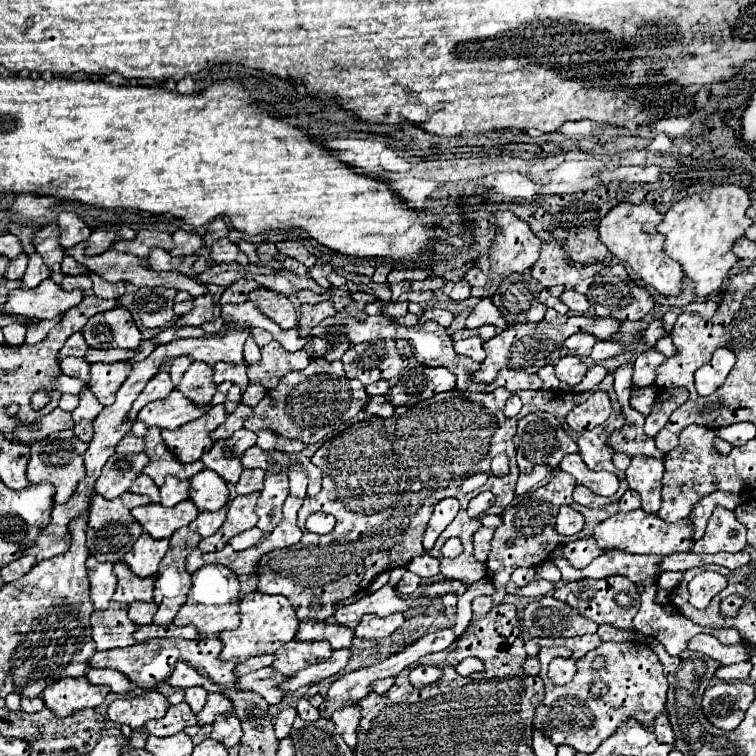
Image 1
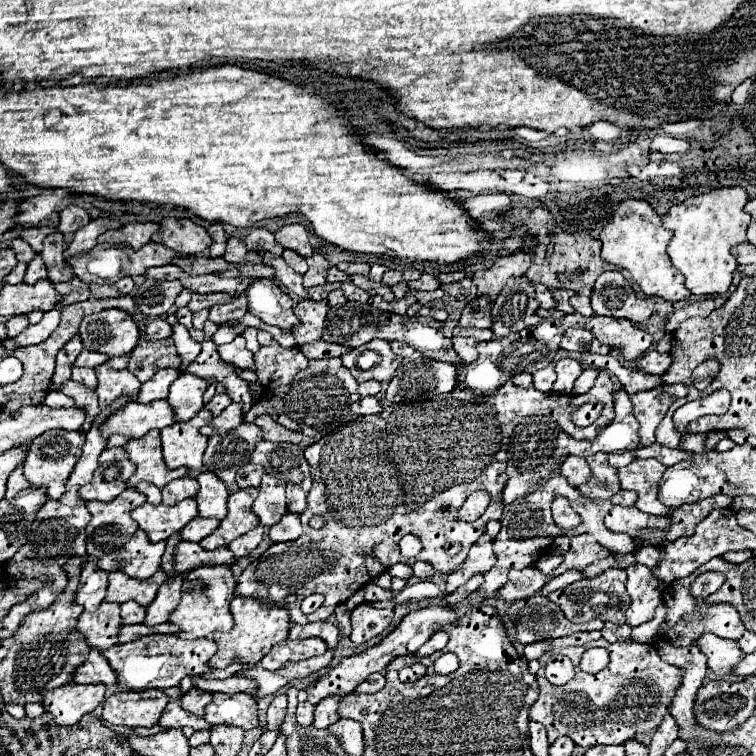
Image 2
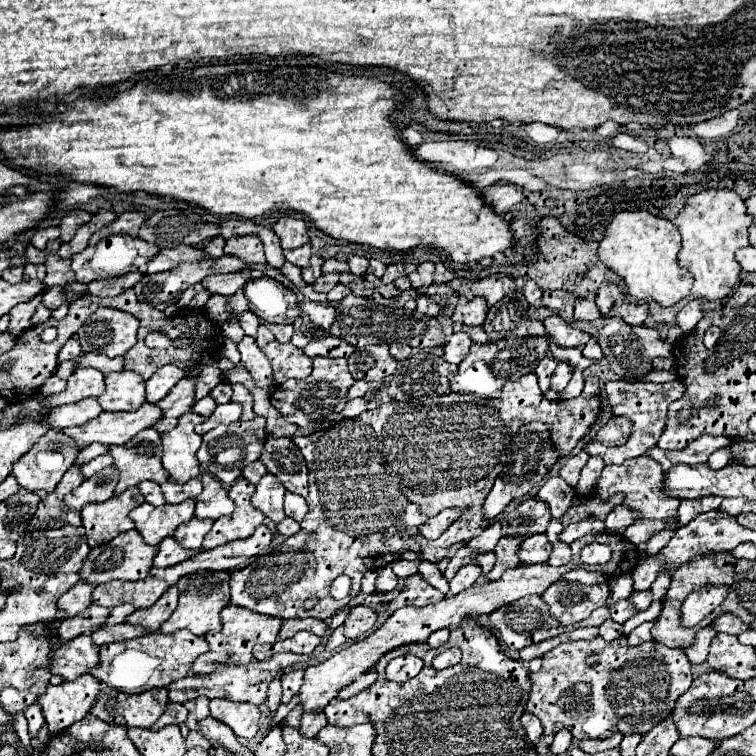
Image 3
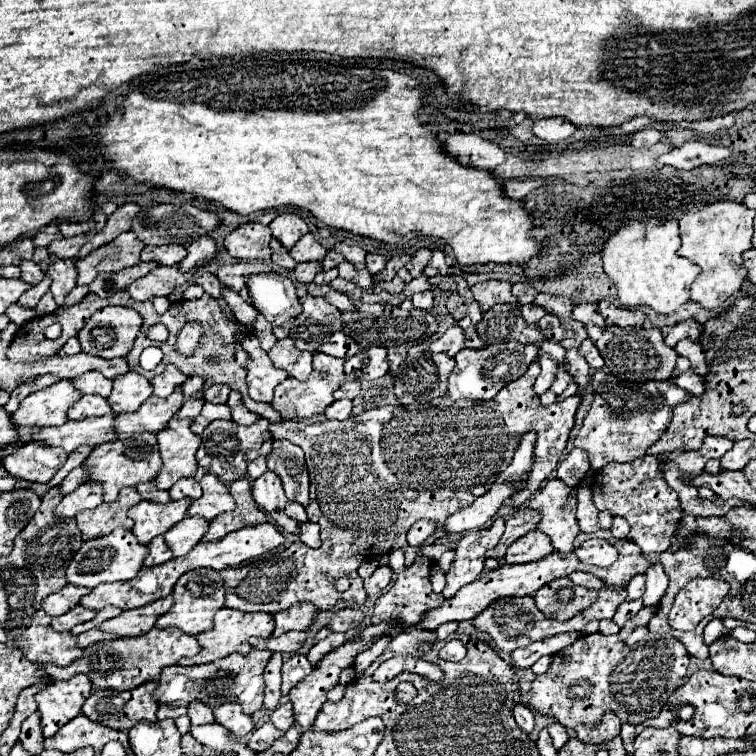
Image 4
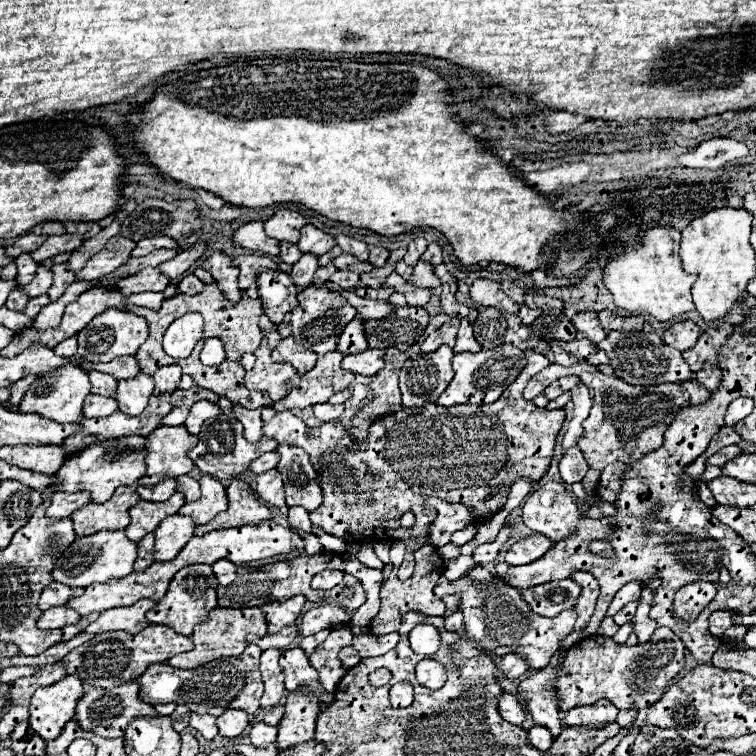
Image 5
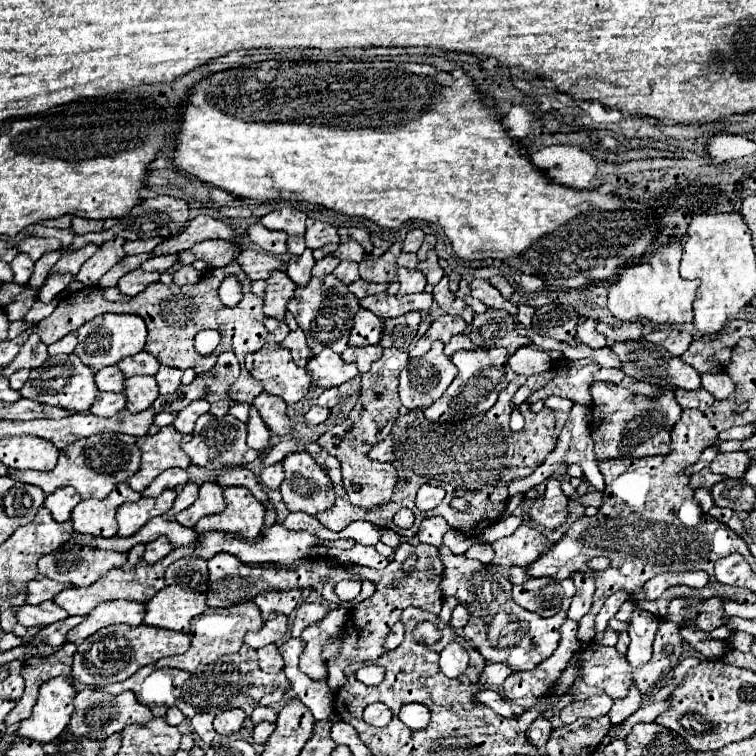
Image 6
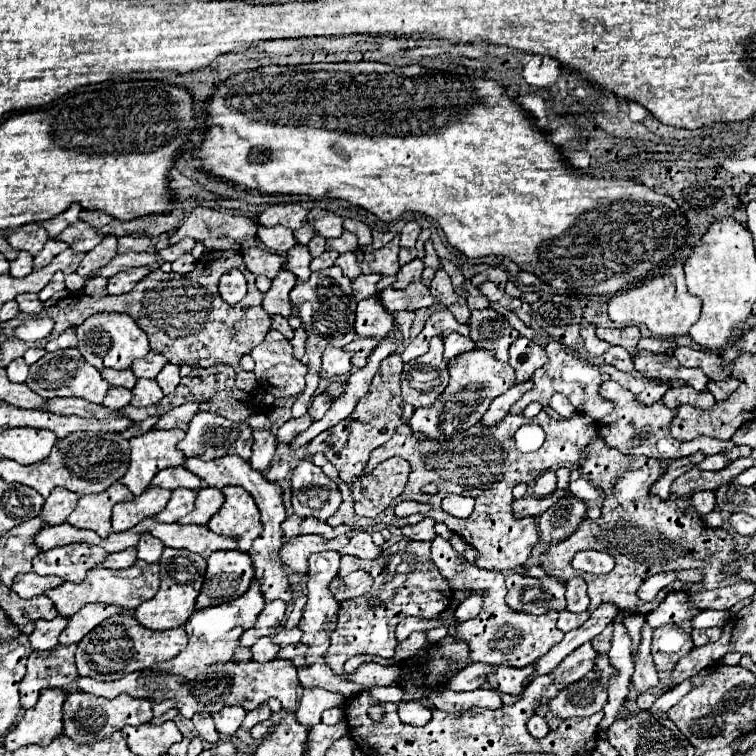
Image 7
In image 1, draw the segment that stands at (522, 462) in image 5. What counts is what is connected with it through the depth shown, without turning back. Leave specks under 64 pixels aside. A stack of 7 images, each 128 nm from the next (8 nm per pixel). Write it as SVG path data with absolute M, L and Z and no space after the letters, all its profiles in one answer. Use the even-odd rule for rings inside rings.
M608 374L594 390L606 390L610 394L610 400L612 400L612 414L610 414L610 418L604 424L600 424L594 430L590 430L588 434L580 434L580 436L576 434L574 436L574 432L572 432L570 436L578 444L580 456L584 458L584 462L588 464L590 470L606 470L606 472L613 472L618 475L620 486L617 494L613 495L612 502L615 502L623 496L629 487L624 472L614 468L614 464L612 464L612 454L614 452L606 446L606 438L608 438L608 434L612 430L618 430L624 424L624 416L622 416L620 404L616 402L614 390L612 390L612 374ZM496 388L494 392L462 392L462 390L448 390L448 392L444 392L444 394L436 394L436 396L432 396L430 400L424 400L424 402L420 402L420 404L414 404L414 406L398 406L396 410L394 410L394 416L390 416L390 418L376 418L376 416L372 416L372 418L368 418L368 420L362 420L362 422L356 422L356 424L350 424L346 430L342 430L338 436L334 436L334 438L330 438L330 440L326 440L318 450L316 450L316 454L312 456L312 462L322 470L322 490L316 494L316 496L306 496L304 498L304 504L302 504L302 508L300 508L300 512L298 512L298 526L302 528L302 532L304 532L304 536L302 536L302 540L296 544L296 546L290 546L290 548L282 548L282 550L272 550L272 552L268 552L268 554L264 554L262 558L260 558L260 562L258 562L258 570L256 570L256 574L258 574L258 592L264 592L264 594L282 594L282 596L286 596L290 602L292 602L292 606L294 606L294 610L296 610L296 614L298 614L298 620L326 620L326 618L330 618L332 616L332 612L334 612L334 606L336 606L336 602L340 602L340 600L344 600L344 598L350 598L350 596L354 596L356 592L360 592L360 590L366 590L370 584L372 584L372 580L380 574L380 572L386 572L386 570L394 570L394 568L398 568L398 566L406 566L412 558L416 558L416 556L422 556L424 552L430 552L434 558L438 558L440 560L440 572L444 574L444 578L446 580L458 580L458 582L462 582L462 584L472 584L472 582L476 582L476 580L480 580L480 578L484 578L486 576L486 566L484 564L480 564L480 562L476 562L473 556L473 536L474 532L478 530L478 528L482 528L482 522L480 522L480 516L478 518L470 518L468 514L466 514L466 506L468 506L468 502L478 494L478 492L482 492L482 490L490 490L490 492L494 492L494 496L496 496L496 506L500 506L500 510L502 508L506 508L512 500L514 500L514 484L516 484L516 476L518 476L518 468L516 468L516 460L514 460L514 456L516 456L516 448L514 448L514 444L512 444L512 436L514 436L514 432L516 432L516 422L520 420L520 416L526 416L526 414L530 414L530 412L552 412L560 422L562 422L562 426L566 426L566 422L564 422L564 418L566 418L566 414L574 408L574 406L578 406L580 402L584 402L586 400L586 396L584 394L572 394L572 392L562 392L562 390L520 390L518 392L518 396L520 396L520 400L522 400L522 410L520 410L520 414L518 416L514 416L514 418L504 418L504 402L510 398L510 392L506 390L506 388ZM498 452L506 452L508 454L508 458L510 458L510 472L506 474L506 476L502 476L502 478L498 478L498 476L492 476L492 474L488 474L488 482L484 484L484 486L480 486L478 488L478 492L470 492L470 494L464 494L462 492L462 480L466 478L466 476L472 476L474 472L492 472L490 470L490 460L492 460L492 456L496 456ZM576 488L574 490L574 500L582 506L590 506L590 508L596 508L596 506L602 506L602 504L608 504L610 500L608 498L602 498L602 496L596 496L592 494L590 490L586 488ZM448 496L452 496L452 498L456 498L456 500L460 500L460 504L462 504L462 508L460 508L460 512L458 512L458 516L454 518L454 522L438 536L438 540L436 540L436 544L434 544L434 548L432 550L424 550L424 546L422 546L422 538L424 538L424 532L426 532L426 526L428 526L428 520L430 520L430 514L432 514L432 510L434 510L434 506L436 506L436 502L440 502L442 498L448 498ZM312 512L328 512L328 514L332 514L334 518L336 518L336 528L330 532L330 534L326 534L326 536L318 536L318 534L310 534L306 528L304 528L304 520L312 514ZM452 536L456 536L456 538L460 538L462 540L462 544L464 544L464 552L456 557L456 560L450 560L450 558L444 558L442 556L442 552L440 552L440 548L442 548L442 544L448 540L448 538L452 538ZM312 594L316 596L316 598L320 598L322 600L322 608L320 610L310 610L308 608L308 604L310 604L310 598L312 598Z

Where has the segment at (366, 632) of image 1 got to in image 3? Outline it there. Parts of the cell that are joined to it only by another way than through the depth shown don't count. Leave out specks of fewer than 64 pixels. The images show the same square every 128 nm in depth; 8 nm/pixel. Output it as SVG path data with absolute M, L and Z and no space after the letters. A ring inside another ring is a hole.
M354 606L344 622L344 636L350 640L362 638L378 620L378 614L368 606Z

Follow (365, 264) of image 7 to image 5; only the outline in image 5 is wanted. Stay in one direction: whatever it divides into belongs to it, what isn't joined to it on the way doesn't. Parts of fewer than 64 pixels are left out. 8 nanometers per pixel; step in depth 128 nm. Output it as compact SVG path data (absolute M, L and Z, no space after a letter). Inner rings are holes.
M398 248L398 250L394 250L394 252L390 254L390 258L386 260L384 266L374 268L372 272L364 272L364 274L360 274L360 282L358 282L358 284L360 284L360 286L370 286L370 288L382 288L384 280L394 272L396 262L402 260L404 254L406 254L406 248Z

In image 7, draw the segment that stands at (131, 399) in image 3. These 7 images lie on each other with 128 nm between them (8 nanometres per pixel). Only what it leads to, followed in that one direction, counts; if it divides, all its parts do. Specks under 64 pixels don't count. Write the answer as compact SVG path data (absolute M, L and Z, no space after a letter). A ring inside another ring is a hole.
M140 378L138 384L132 388L134 396L132 396L132 406L150 406L150 404L158 404L164 394L158 386L156 380L148 380L148 378Z

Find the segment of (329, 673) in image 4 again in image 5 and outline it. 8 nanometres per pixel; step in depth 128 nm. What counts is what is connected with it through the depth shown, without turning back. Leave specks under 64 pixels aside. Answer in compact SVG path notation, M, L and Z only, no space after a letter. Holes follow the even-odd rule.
M302 692L288 694L286 712L278 724L278 738L276 738L278 748L286 750L290 746L312 740L316 728L316 716L318 716L318 708L312 696Z

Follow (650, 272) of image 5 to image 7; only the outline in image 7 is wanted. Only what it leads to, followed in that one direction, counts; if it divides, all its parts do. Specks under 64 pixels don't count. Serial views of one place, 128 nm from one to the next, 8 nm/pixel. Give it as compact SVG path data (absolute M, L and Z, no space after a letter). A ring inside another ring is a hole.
M674 264L668 270L664 270L662 276L646 278L638 286L622 290L608 302L608 314L616 326L644 324L652 334L660 338L676 338L688 334L688 330L700 318L700 308L702 308L700 300L696 300L696 296L688 294L686 290L682 264Z

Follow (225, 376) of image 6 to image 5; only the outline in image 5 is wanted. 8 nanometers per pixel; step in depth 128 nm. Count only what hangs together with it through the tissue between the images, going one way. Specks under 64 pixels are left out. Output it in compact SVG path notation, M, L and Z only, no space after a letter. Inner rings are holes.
M192 386L190 390L174 390L172 392L172 406L192 406L194 402L198 400L208 400L208 402L214 402L218 404L218 398L212 390L206 390L206 388L198 388L198 386Z

